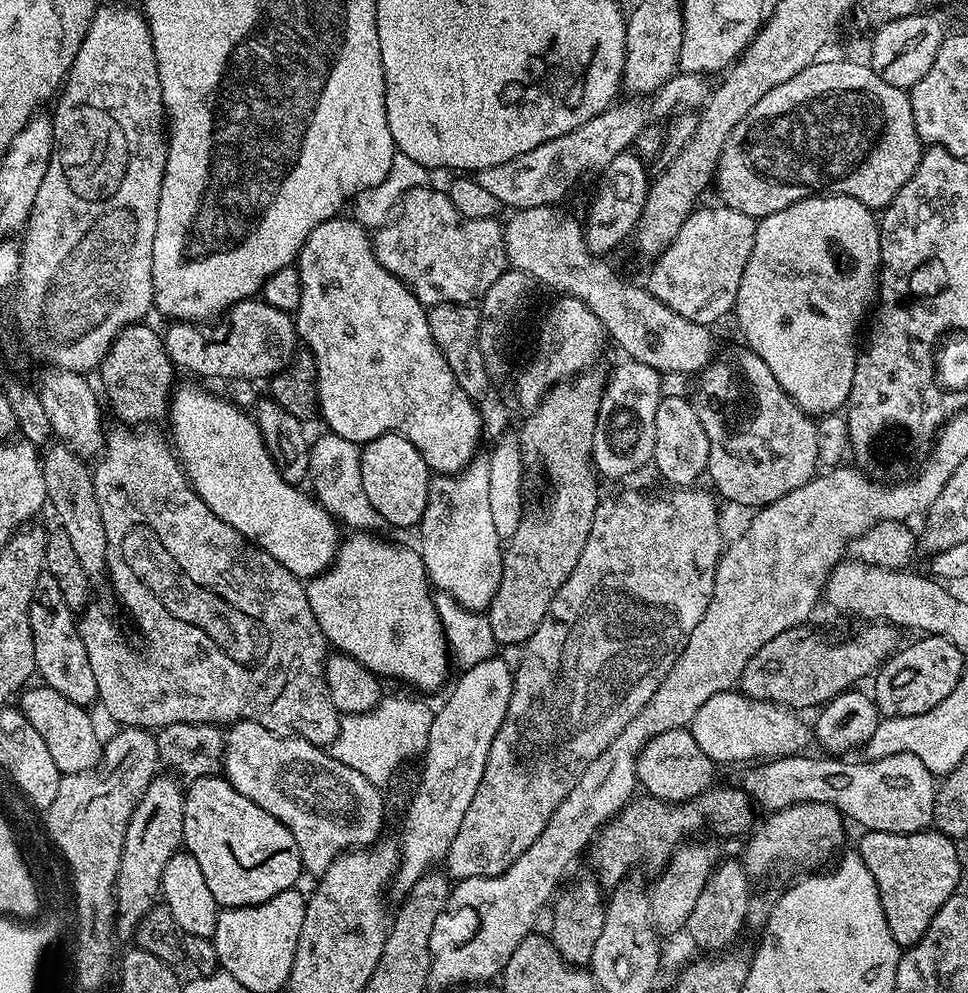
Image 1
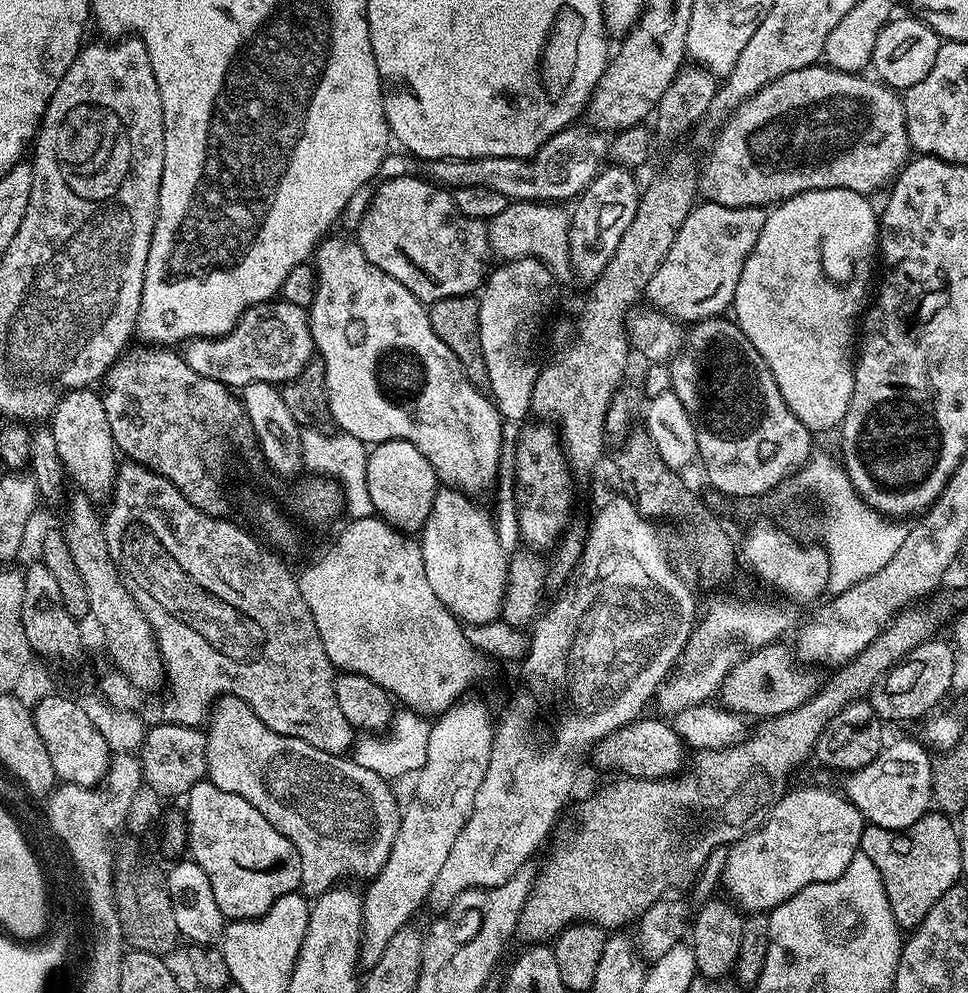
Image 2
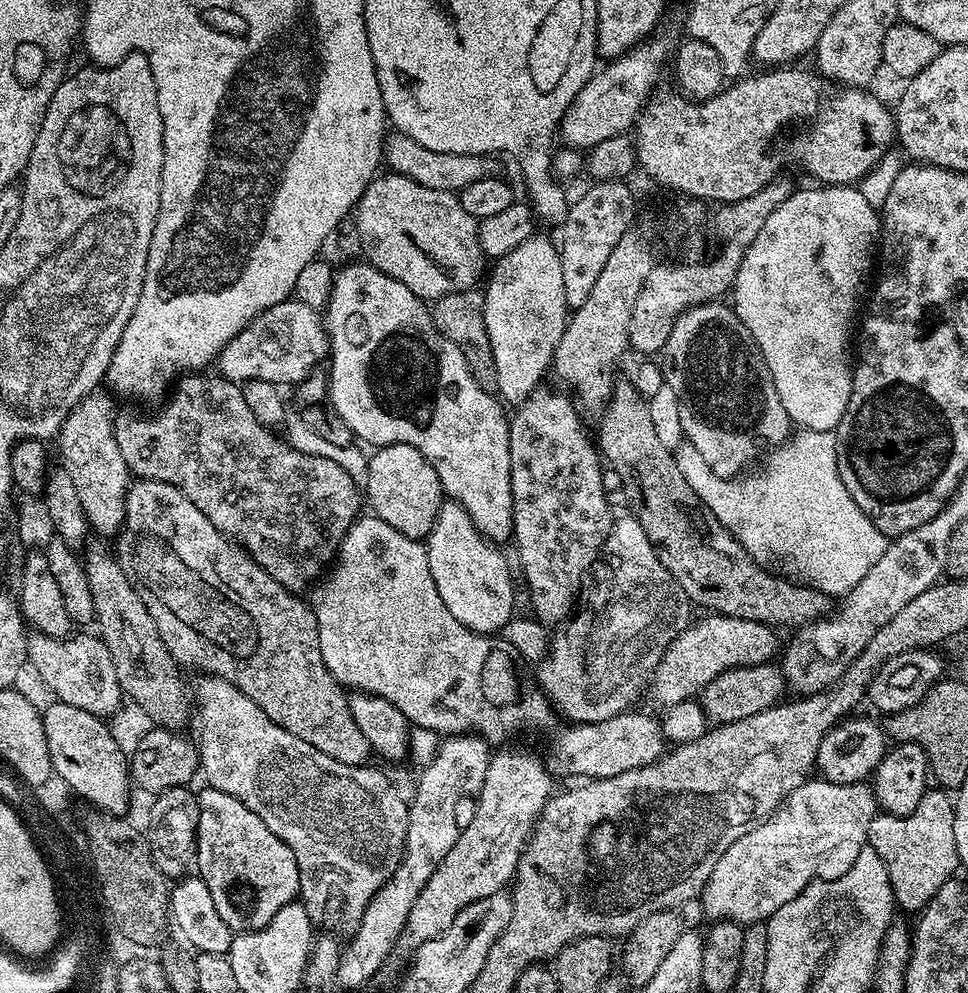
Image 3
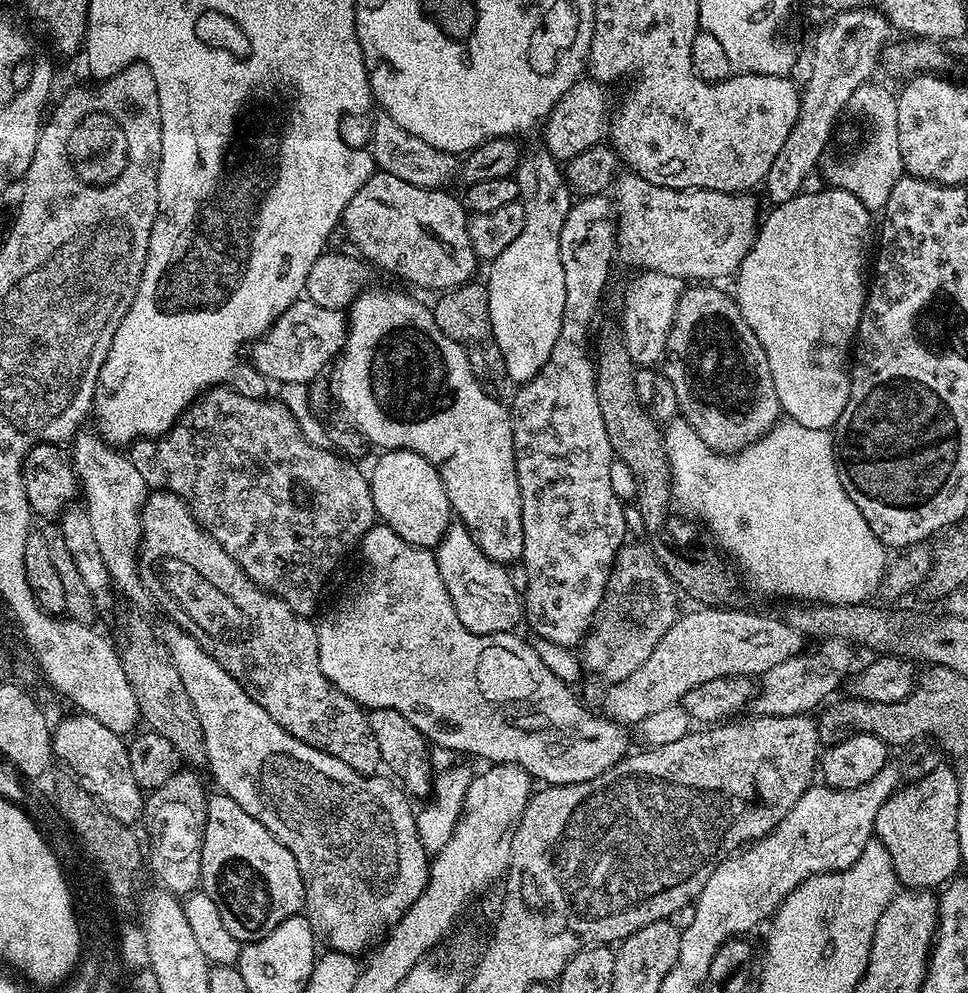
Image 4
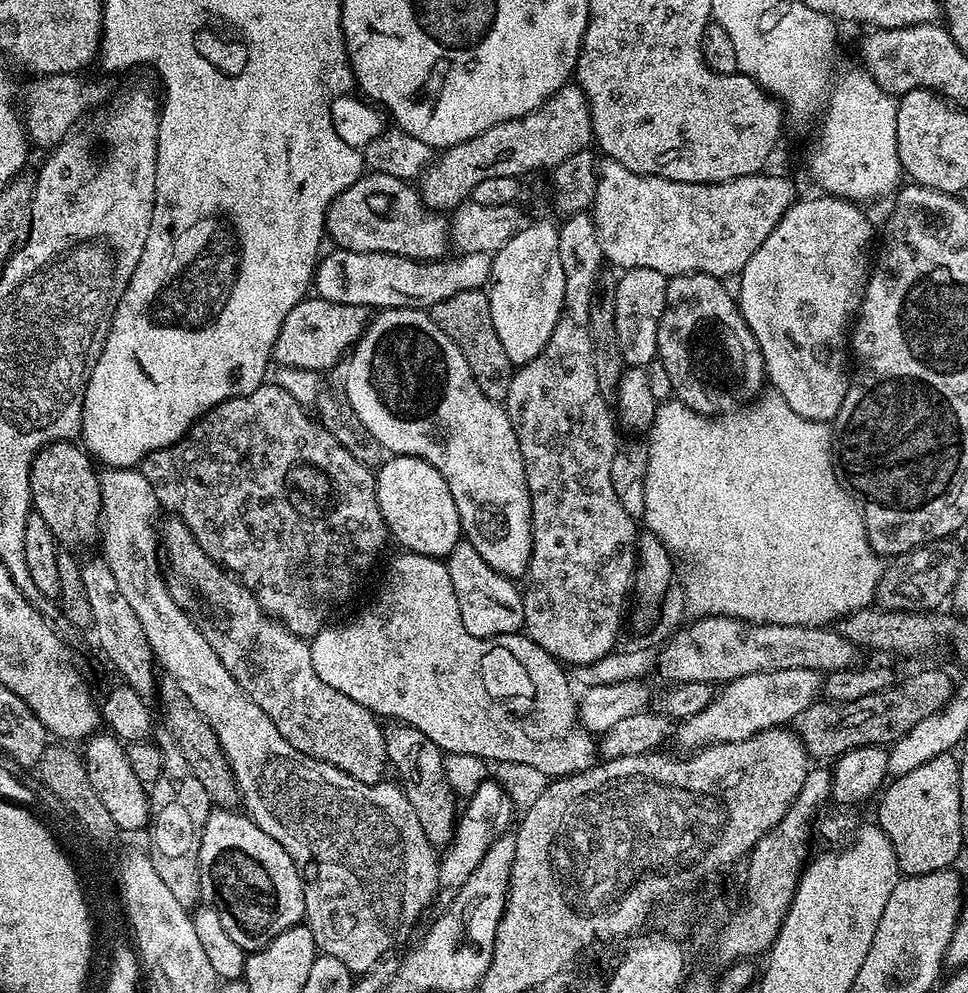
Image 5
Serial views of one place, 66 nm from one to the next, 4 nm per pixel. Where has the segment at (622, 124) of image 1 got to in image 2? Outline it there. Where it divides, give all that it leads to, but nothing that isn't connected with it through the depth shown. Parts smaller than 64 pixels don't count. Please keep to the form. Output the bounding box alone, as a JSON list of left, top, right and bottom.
[430,126,610,202]

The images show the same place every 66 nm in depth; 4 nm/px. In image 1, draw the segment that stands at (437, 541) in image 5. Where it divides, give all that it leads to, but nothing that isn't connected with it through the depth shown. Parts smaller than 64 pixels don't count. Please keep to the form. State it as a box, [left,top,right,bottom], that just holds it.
[362,432,433,529]

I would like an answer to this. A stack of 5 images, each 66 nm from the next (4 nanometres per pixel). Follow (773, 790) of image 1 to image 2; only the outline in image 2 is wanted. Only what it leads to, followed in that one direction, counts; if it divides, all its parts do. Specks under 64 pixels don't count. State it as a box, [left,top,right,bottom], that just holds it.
[842,740,933,832]

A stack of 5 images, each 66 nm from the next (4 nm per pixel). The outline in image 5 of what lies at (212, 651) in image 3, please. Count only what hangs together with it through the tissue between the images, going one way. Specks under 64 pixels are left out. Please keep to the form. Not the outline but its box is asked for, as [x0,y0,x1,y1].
[158,518,389,783]

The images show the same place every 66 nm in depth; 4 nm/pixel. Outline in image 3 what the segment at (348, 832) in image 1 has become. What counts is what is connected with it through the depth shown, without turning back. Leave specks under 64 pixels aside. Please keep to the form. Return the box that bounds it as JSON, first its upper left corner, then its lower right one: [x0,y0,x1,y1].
[194,674,408,926]

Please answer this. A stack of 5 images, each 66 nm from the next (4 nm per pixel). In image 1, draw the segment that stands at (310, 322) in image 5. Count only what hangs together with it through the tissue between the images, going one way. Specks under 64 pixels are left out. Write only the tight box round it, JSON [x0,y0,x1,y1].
[162,298,298,380]

